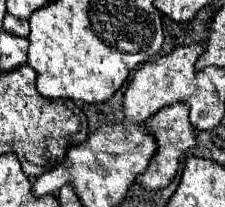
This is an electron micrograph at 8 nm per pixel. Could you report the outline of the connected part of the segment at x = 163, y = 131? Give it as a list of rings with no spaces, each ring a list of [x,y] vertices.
[[[174,104],[174,106],[162,108],[160,112],[150,116],[148,120],[144,120],[144,126],[156,140],[156,152],[154,152],[146,172],[138,176],[138,184],[144,186],[144,188],[150,188],[150,190],[160,190],[160,188],[166,188],[170,184],[170,180],[174,178],[174,174],[178,170],[180,156],[184,156],[186,150],[196,146],[194,128],[188,122],[188,108],[186,108],[186,104]]]

